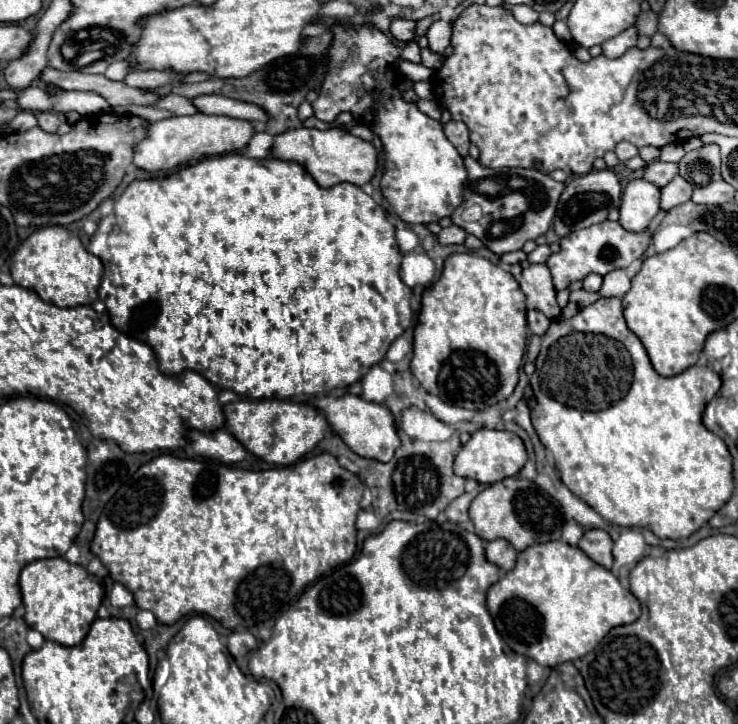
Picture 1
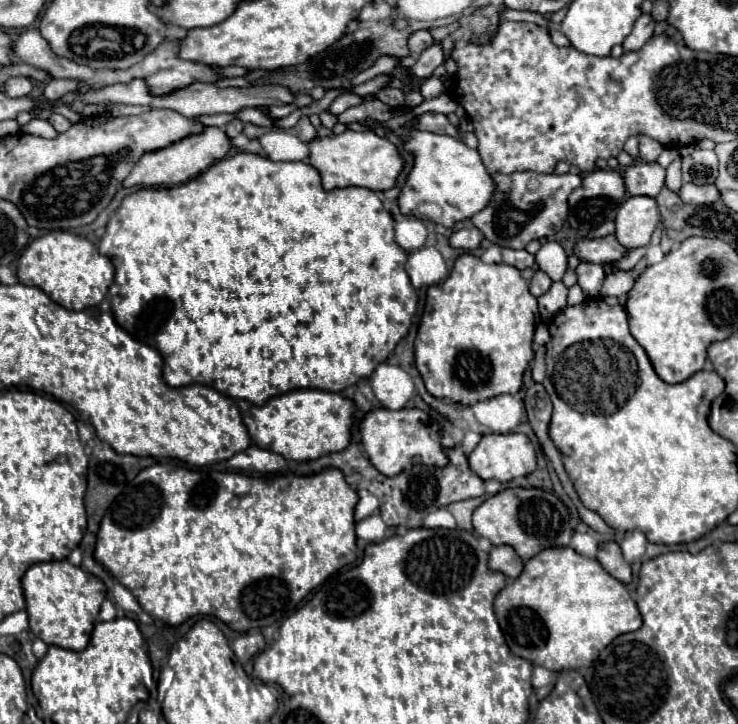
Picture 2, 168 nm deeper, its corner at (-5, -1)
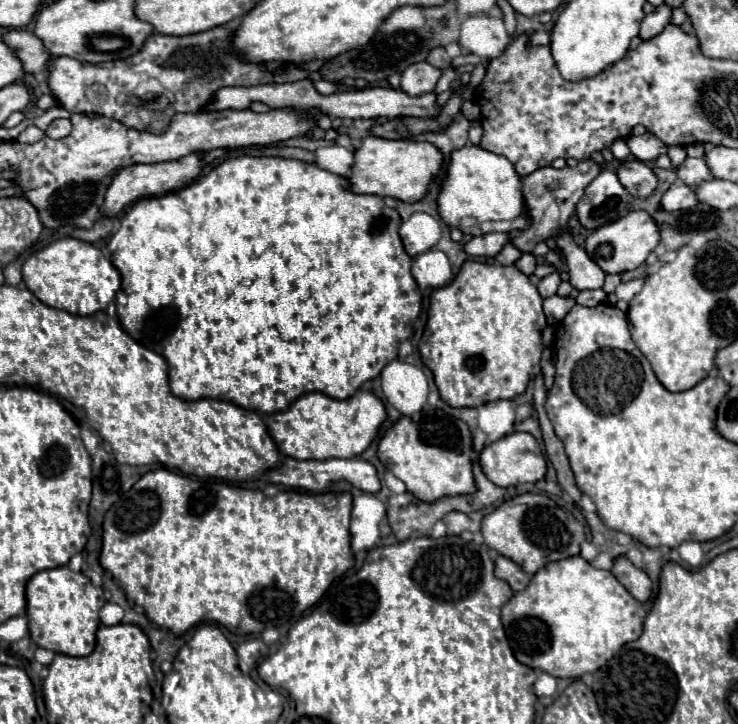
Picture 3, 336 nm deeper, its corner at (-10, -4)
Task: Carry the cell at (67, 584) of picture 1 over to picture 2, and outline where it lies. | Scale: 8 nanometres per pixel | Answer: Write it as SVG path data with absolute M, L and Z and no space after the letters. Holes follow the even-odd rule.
M67 560L33 564L23 576L23 592L33 636L41 638L49 646L53 644L67 650L83 650L89 644L101 602L107 596L105 584L97 576L69 564Z

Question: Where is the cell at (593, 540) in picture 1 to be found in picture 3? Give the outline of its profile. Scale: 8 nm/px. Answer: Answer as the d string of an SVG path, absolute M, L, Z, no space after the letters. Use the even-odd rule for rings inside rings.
M626 557L616 559L612 573L634 599L638 599L640 603L646 603L650 599L650 595L652 595L650 577L644 571L640 571L638 567L634 567Z

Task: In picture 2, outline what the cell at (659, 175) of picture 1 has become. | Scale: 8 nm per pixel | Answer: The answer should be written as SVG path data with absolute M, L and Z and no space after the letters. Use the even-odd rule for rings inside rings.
M635 162L625 170L625 188L633 196L651 196L655 198L665 186L665 168L657 162Z

